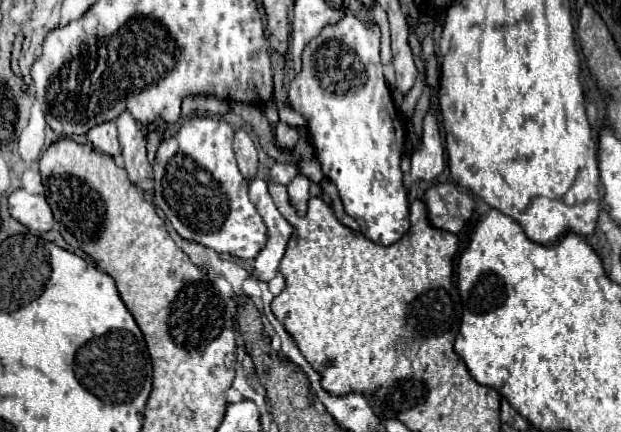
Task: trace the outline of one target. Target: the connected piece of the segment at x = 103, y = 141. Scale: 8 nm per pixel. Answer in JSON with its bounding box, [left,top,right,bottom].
[87,121,121,157]

